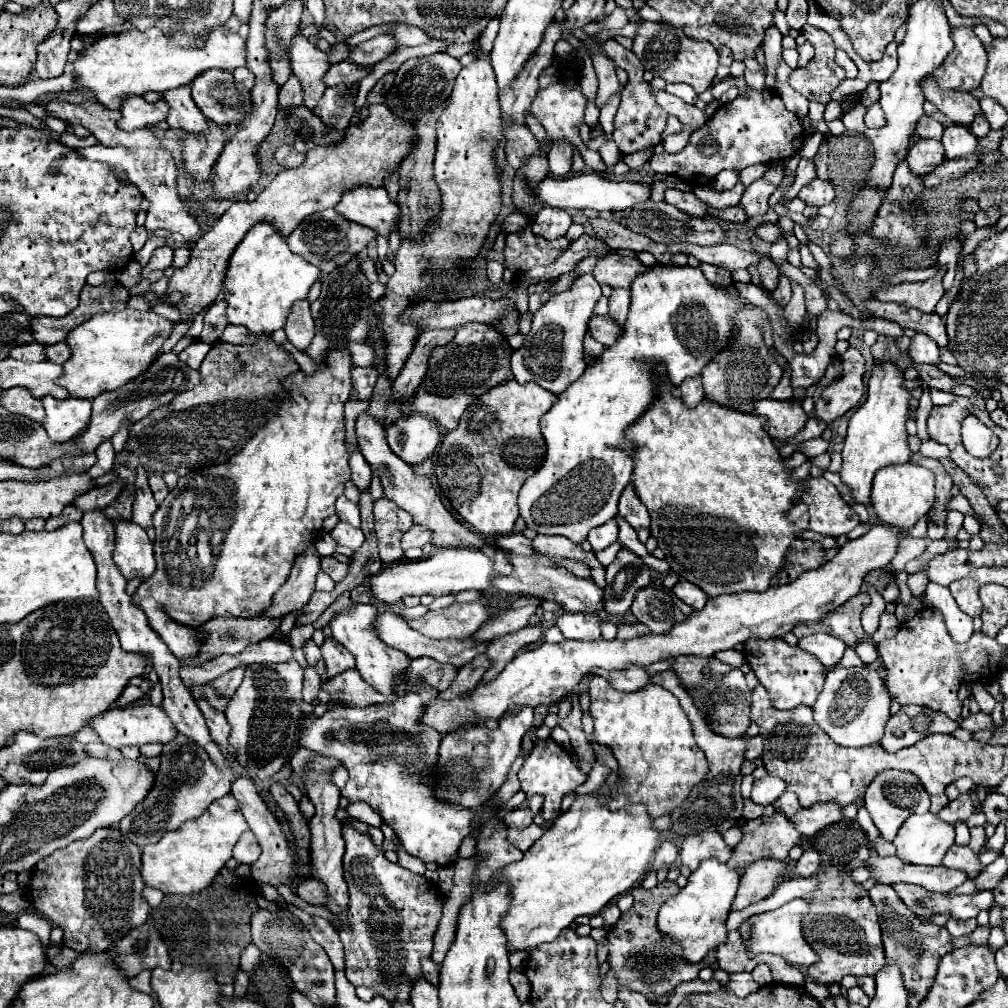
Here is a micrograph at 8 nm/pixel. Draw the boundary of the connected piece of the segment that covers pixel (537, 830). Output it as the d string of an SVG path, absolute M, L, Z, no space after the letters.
M532 824L532 826L524 828L524 830L508 830L508 836L506 836L506 838L508 838L510 844L514 844L514 846L518 846L522 852L526 852L542 834L544 834L544 828Z

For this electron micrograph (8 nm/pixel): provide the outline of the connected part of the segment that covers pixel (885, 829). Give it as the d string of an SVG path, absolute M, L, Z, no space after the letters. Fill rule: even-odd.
M884 770L866 788L864 806L870 812L872 822L876 824L876 828L880 830L880 834L886 840L890 840L890 842L896 838L898 828L904 824L904 820L910 814L924 814L930 808L930 796L928 796L928 792L922 786L916 786L916 782L920 782L920 778L914 776L912 772L906 772L906 770ZM892 782L904 782L906 786L892 786Z

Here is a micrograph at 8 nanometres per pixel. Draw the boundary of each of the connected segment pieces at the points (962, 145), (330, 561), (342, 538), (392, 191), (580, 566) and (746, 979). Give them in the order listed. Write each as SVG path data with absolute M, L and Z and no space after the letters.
M950 124L944 128L942 146L946 150L946 158L962 158L964 154L970 154L976 148L976 142L976 136L960 124Z
M327 556L321 560L321 568L334 582L340 582L346 576L348 564L336 560L334 556Z
M338 522L334 526L334 530L330 532L330 536L336 540L336 544L340 546L348 546L352 550L358 550L364 542L364 534L360 528L354 528L354 526L348 526L346 522Z
M394 172L394 174L391 174L385 179L384 187L387 190L391 200L395 201L400 190L398 172Z
M562 560L558 566L564 566L568 572L574 576L590 576L590 568L584 562L574 562L574 560Z
M742 972L742 974L732 974L730 982L728 982L728 990L732 990L736 996L744 998L748 994L752 994L754 990L758 990L760 986L752 980L750 972Z

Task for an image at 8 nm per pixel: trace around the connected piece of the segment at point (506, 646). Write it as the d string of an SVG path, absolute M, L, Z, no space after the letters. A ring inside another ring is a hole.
M542 620L534 626L526 626L524 630L518 630L516 634L500 636L494 642L490 642L486 646L486 654L490 656L494 666L484 674L484 680L492 680L512 660L512 656L518 650L534 644L534 640L540 640L540 638L542 638Z

